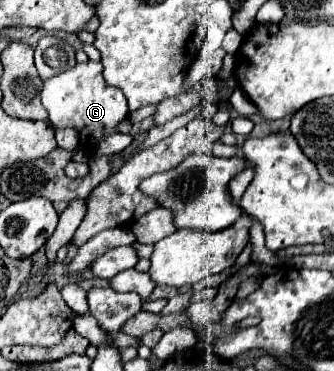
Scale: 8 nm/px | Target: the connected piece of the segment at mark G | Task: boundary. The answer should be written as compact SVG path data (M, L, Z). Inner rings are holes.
M86 61L44 81L42 105L48 109L52 127L72 127L80 133L80 143L92 149L102 137L116 133L116 125L128 117L128 103L120 89L108 87L102 77L102 63Z

